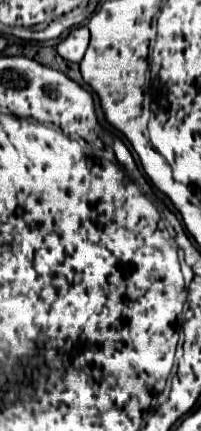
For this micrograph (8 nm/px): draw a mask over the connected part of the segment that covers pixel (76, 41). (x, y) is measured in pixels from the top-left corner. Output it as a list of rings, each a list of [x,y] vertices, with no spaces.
[[[76,27],[72,29],[60,43],[58,43],[58,53],[66,61],[82,61],[86,47],[88,47],[88,27]]]

